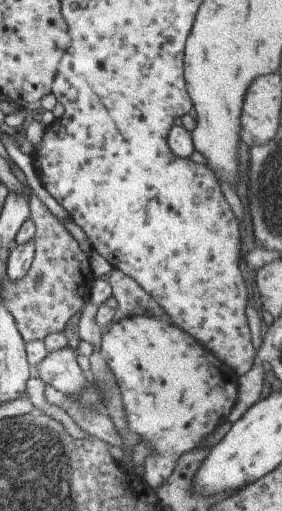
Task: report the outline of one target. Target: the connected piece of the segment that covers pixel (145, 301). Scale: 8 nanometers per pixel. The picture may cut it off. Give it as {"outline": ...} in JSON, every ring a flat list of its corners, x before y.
{"outline":[[114,268,107,279,112,286,112,295,118,303,118,308,114,309,112,324,130,316,164,317,161,307,150,294,142,289,142,286,134,278,124,274,122,270]]}

